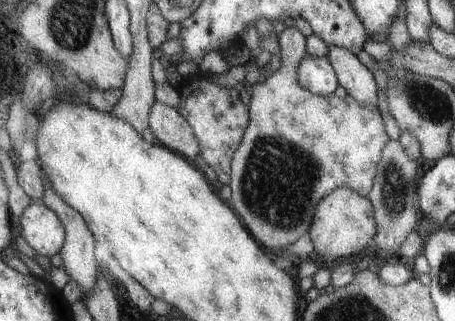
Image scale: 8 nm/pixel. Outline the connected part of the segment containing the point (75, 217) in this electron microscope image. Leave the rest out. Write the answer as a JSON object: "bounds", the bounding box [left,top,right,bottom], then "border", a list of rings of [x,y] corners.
{"bounds":[43,182,97,296],"border":[[[45,182],[43,202],[59,215],[66,226],[66,245],[60,250],[65,268],[69,278],[74,280],[89,296],[97,282],[97,262],[93,256],[93,235],[89,232],[86,219],[83,215],[69,206],[50,184]]]}

